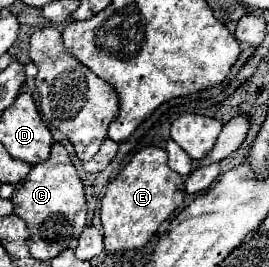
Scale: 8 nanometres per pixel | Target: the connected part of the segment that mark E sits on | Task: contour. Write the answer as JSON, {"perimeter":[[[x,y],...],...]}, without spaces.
{"perimeter":[[[146,147],[138,151],[132,161],[108,185],[102,203],[100,219],[104,231],[104,247],[108,251],[140,249],[144,247],[158,227],[178,209],[184,201],[184,177],[174,173],[166,163],[166,153],[160,147]]]}

